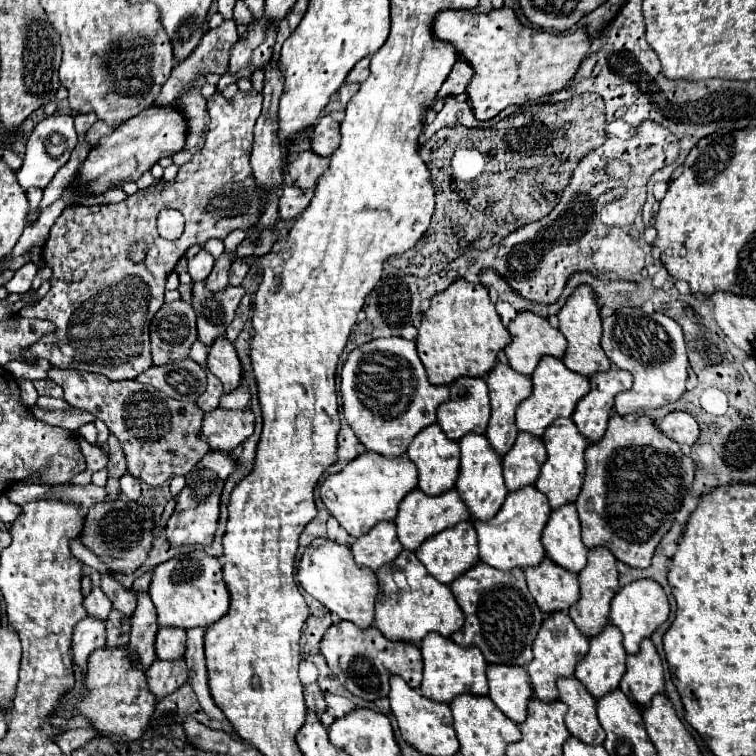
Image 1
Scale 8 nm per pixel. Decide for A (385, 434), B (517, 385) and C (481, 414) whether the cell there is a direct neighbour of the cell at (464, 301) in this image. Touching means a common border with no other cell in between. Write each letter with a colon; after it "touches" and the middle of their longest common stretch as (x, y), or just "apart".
A: touches (425, 369)
B: touches (490, 370)
C: touches (467, 376)

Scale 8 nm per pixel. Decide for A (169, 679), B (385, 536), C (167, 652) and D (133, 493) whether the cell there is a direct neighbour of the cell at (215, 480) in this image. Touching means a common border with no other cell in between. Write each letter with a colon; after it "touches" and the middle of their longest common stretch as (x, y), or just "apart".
A: apart
B: apart
C: apart
D: apart

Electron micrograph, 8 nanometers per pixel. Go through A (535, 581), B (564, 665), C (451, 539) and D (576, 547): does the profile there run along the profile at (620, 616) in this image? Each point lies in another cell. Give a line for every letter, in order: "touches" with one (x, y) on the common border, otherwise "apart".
A: apart
B: apart
C: apart
D: apart

